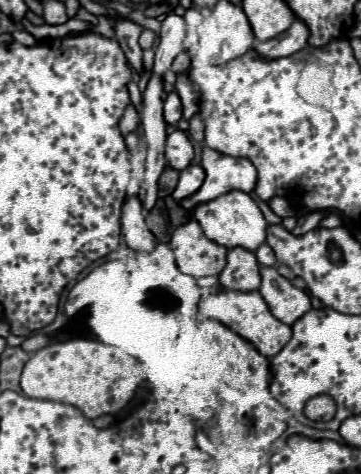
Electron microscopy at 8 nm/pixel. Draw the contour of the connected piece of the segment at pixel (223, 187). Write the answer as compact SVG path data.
M209 147L203 149L201 167L205 169L203 185L191 197L179 201L179 205L187 211L235 189L251 193L257 181L257 171L249 159L229 157Z

